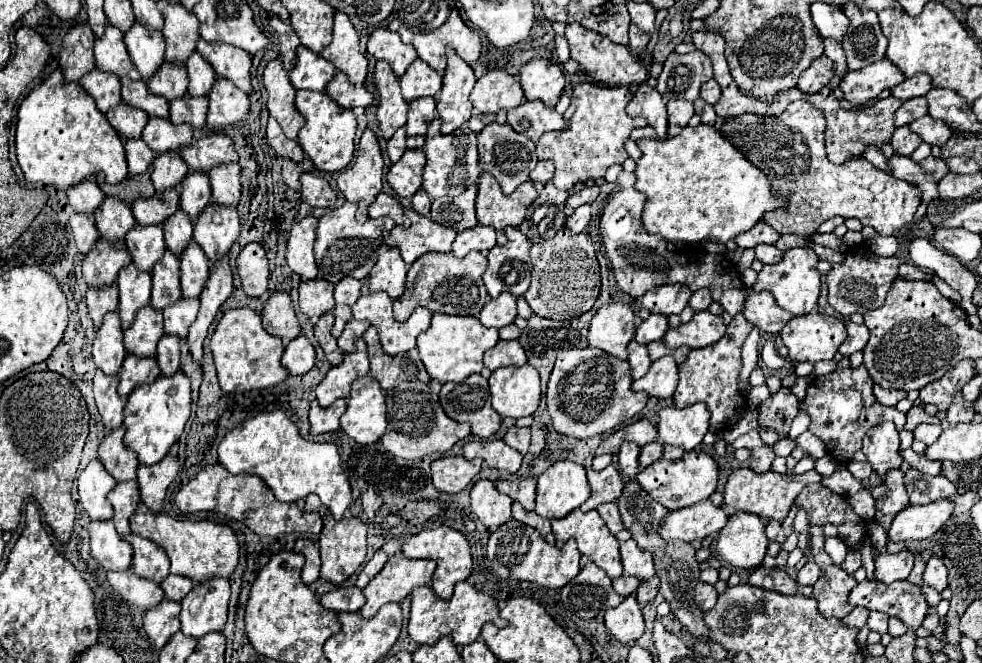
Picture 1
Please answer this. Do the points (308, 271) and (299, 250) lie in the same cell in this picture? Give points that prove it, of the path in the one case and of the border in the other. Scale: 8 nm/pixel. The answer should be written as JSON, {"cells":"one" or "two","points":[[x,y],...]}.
{"cells":"one","points":[[299,262]]}

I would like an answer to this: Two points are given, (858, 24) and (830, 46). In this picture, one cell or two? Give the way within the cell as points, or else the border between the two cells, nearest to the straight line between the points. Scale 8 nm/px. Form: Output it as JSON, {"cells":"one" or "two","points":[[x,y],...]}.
{"cells":"two","points":[[842,42],[842,46],[846,55],[848,72]]}

